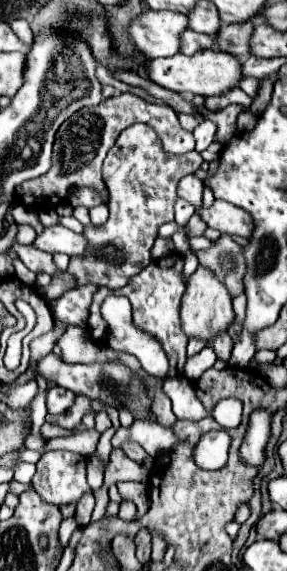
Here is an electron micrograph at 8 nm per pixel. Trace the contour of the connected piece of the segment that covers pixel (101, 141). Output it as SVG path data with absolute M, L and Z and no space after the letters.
M120 93L110 99L104 99L100 105L94 107L82 107L78 113L74 113L70 119L66 119L54 141L54 153L52 153L52 169L36 179L30 179L16 187L18 201L24 203L30 209L52 209L66 201L70 195L70 189L74 187L92 187L96 191L104 189L102 181L102 161L108 153L108 149L114 145L122 129L126 129L132 123L146 123L156 129L160 135L164 147L172 155L188 153L194 149L196 141L190 131L184 131L178 123L176 111L170 105L160 103L148 103L132 93Z

